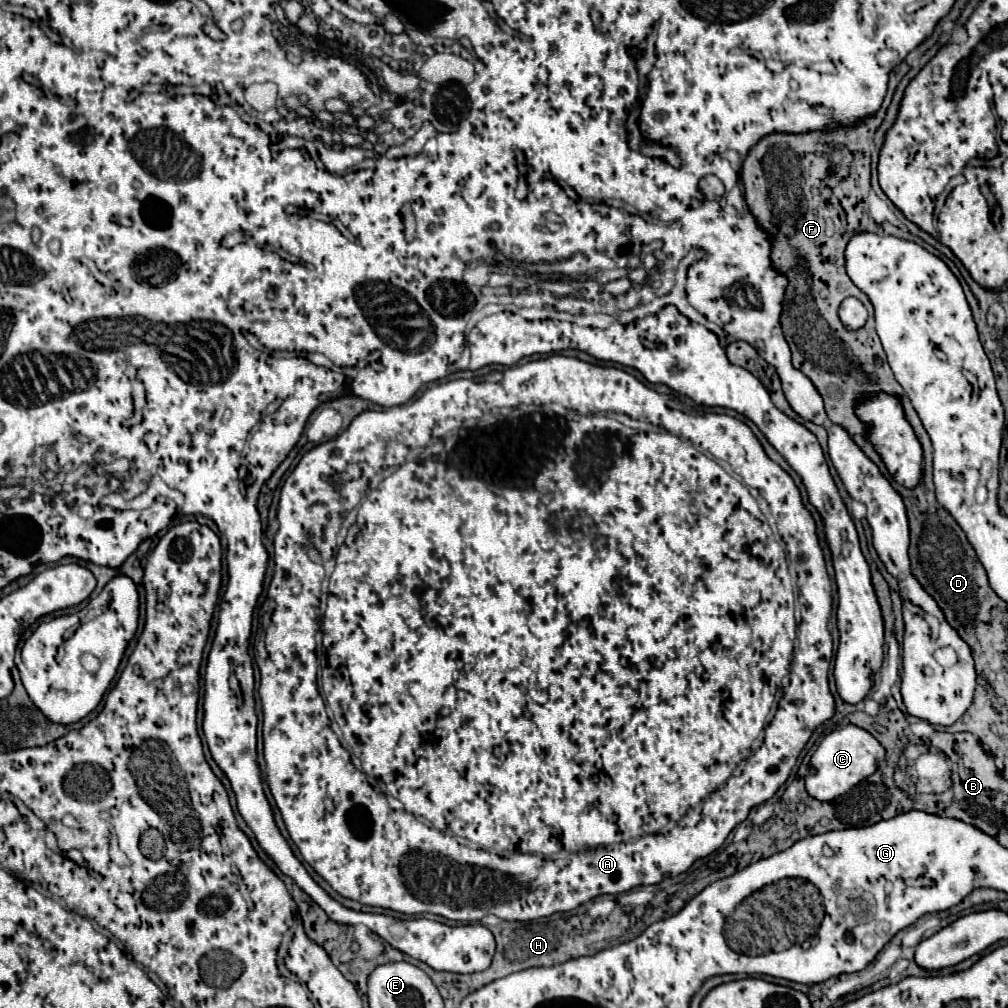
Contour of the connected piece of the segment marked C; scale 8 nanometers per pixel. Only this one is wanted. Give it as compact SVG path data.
M848 724L840 730L830 732L820 742L816 752L812 754L810 766L814 768L814 774L806 776L806 790L816 800L822 800L822 802L824 800L834 800L836 796L844 794L846 788L850 790L860 780L864 780L866 776L876 772L876 768L882 760L884 760L882 744L870 732L866 732L866 730L862 730L854 724Z

